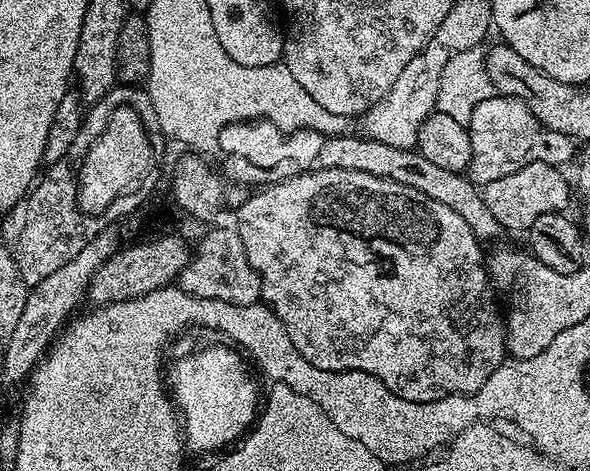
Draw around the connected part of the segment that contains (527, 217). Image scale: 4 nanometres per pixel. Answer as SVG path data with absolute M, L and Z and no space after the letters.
M532 162L516 174L504 174L504 178L496 178L496 182L488 182L481 185L480 191L484 198L484 206L492 210L492 218L500 222L500 226L507 233L525 233L544 214L553 212L565 213L570 204L571 181L566 181L566 176L561 167L545 164L544 162Z

